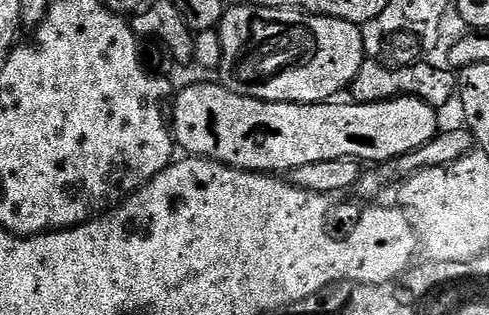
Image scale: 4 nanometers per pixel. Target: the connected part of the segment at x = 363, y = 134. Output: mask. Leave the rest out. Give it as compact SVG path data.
M220 82L213 83L197 83L194 87L185 87L172 100L173 111L171 107L171 130L178 148L181 147L186 156L196 157L199 159L214 159L216 163L224 163L226 167L236 167L238 171L255 171L258 173L288 173L295 170L296 167L314 164L321 161L335 161L336 159L350 159L364 161L369 163L385 163L395 161L401 155L411 153L415 149L419 149L423 145L427 145L427 141L431 141L439 133L437 127L438 108L432 107L421 99L416 99L413 95L401 95L395 99L384 100L382 103L375 104L359 104L352 101L330 101L328 103L268 103L262 99L252 99L246 95L240 95L234 91L228 91L226 87L222 87Z

